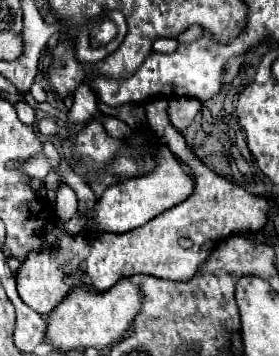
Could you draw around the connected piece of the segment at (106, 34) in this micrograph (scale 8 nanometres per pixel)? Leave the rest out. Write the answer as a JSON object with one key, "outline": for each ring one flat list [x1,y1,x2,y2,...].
{"outline":[[104,20,104,22,100,22,100,24,96,24,94,28,92,28,92,46,102,46,102,44,108,44,114,36,116,36,116,32,118,32,118,28,116,28,116,24,114,22,110,22,110,20]]}

